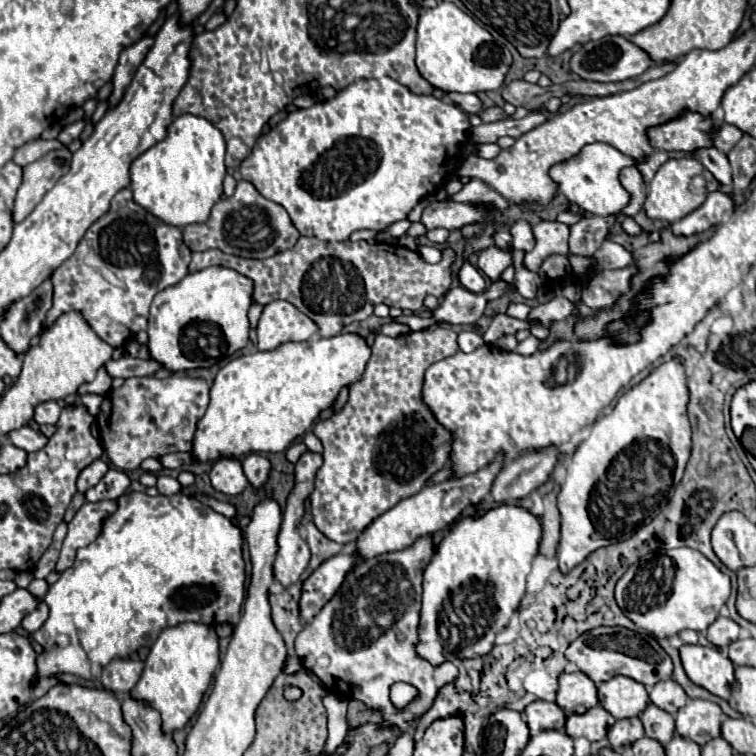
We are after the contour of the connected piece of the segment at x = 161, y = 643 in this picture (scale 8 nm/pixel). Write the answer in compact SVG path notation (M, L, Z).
M179 623L167 627L151 647L145 669L131 695L151 703L163 717L163 731L173 733L181 729L199 709L201 699L219 665L219 635L213 627L203 623Z

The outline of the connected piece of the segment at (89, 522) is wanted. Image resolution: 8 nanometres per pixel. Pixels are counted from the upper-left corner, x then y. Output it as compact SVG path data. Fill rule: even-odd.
M97 501L97 503L85 503L77 511L73 521L69 523L69 531L63 541L63 549L55 567L57 573L63 573L67 567L73 565L77 549L87 547L89 543L93 543L93 539L97 539L103 519L107 519L115 509L117 509L115 501Z

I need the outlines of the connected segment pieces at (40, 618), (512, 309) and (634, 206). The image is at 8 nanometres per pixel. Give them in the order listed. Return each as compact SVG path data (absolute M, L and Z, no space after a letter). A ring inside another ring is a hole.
M39 601L39 603L37 603L37 609L35 609L33 613L29 613L29 615L23 619L21 627L23 627L25 631L33 633L33 631L37 631L37 629L45 623L47 617L49 617L49 607L47 607L45 601Z
M511 303L507 309L507 315L515 317L515 319L527 319L529 313L531 313L531 307L523 305L523 303Z
M625 167L625 169L621 169L619 179L621 179L621 185L633 195L633 197L631 197L631 203L629 203L621 213L635 217L635 213L641 209L641 205L643 205L643 201L645 201L643 177L641 177L641 173L637 171L637 167Z

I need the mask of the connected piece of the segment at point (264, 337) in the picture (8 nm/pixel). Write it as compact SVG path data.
M287 301L265 305L257 325L257 349L275 351L289 341L307 341L317 333L317 325Z

